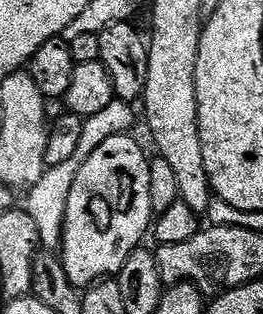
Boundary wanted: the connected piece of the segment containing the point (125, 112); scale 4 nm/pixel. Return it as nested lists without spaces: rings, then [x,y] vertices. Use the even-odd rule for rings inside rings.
[[[114,97],[111,105],[107,105],[99,113],[88,116],[83,125],[83,138],[79,141],[75,154],[66,163],[46,167],[43,177],[39,177],[39,181],[35,181],[35,185],[28,188],[26,195],[29,196],[23,203],[23,210],[29,214],[31,221],[35,221],[35,229],[39,229],[39,244],[44,250],[57,251],[60,248],[65,228],[67,197],[71,193],[71,185],[75,185],[75,177],[79,169],[83,169],[83,161],[87,161],[87,157],[91,157],[91,153],[95,153],[95,149],[99,149],[99,145],[103,145],[107,137],[124,135],[134,130],[133,122],[136,119],[138,122],[139,115],[133,110],[135,110],[134,104],[125,103],[122,99]]]

